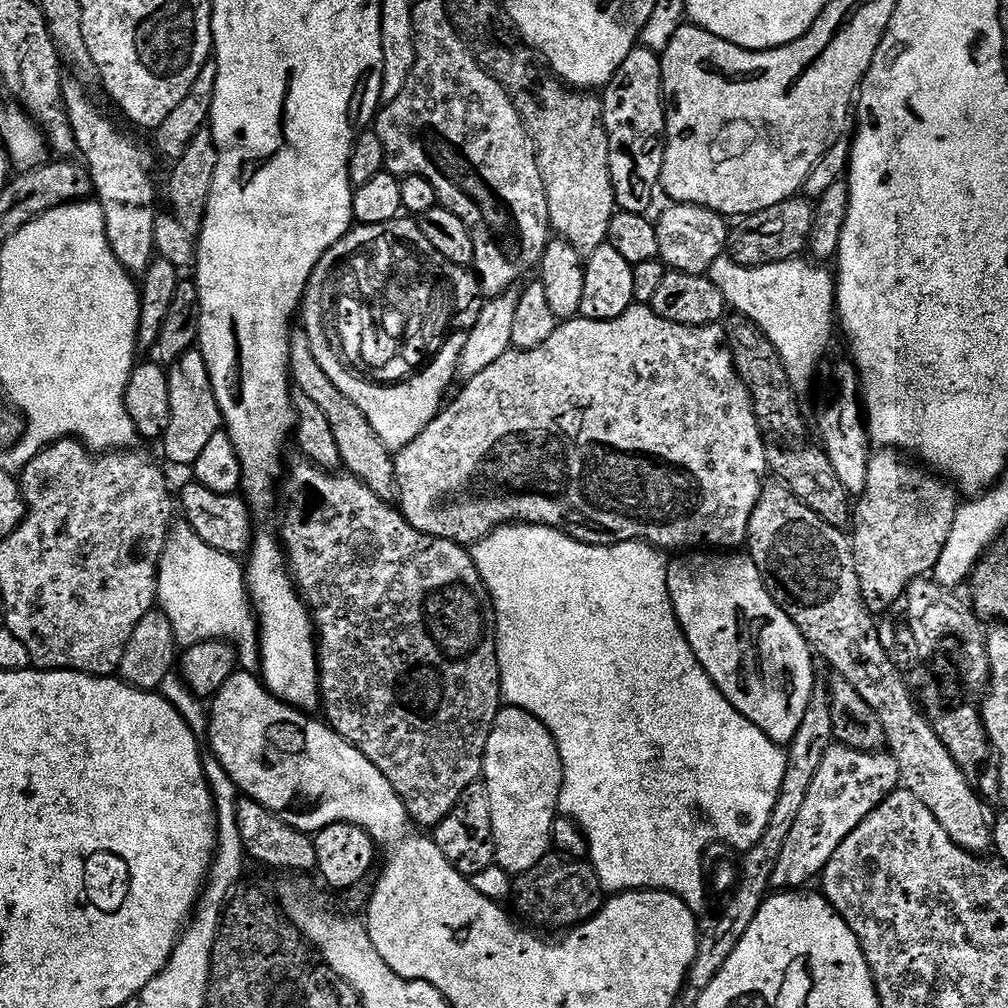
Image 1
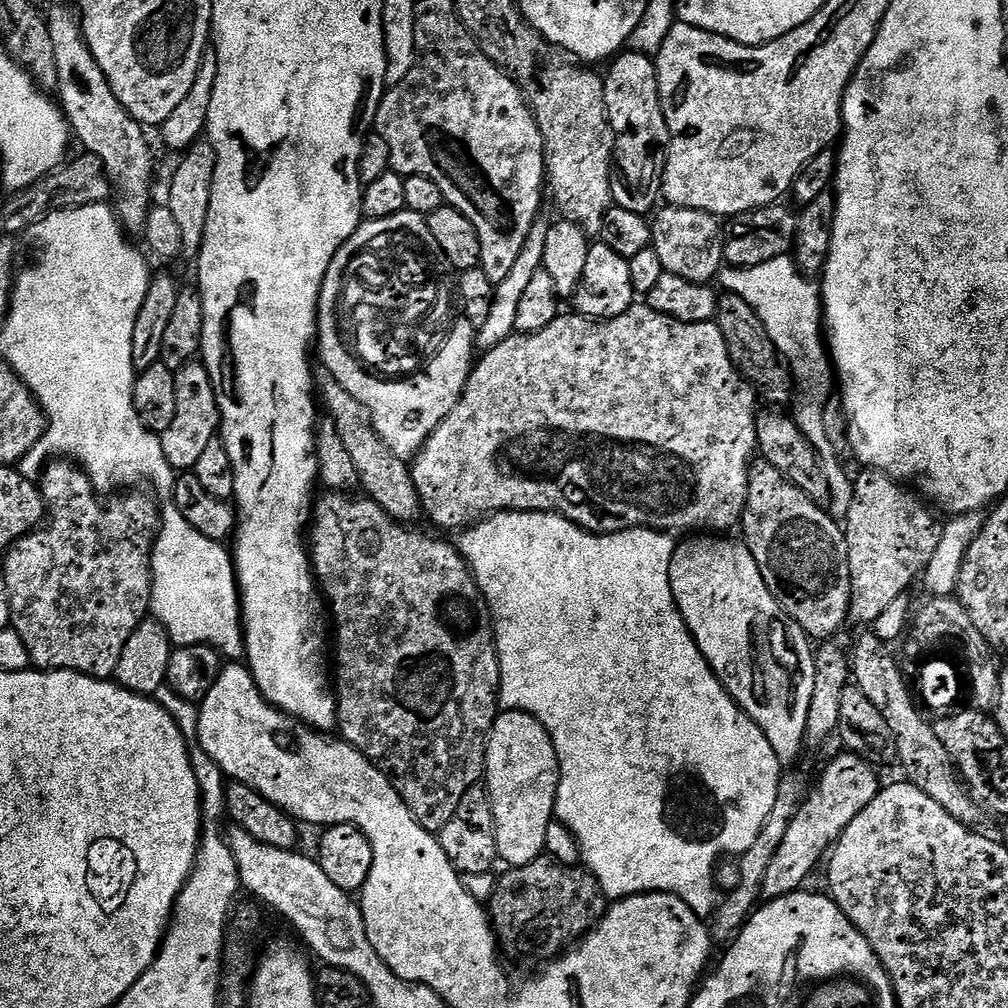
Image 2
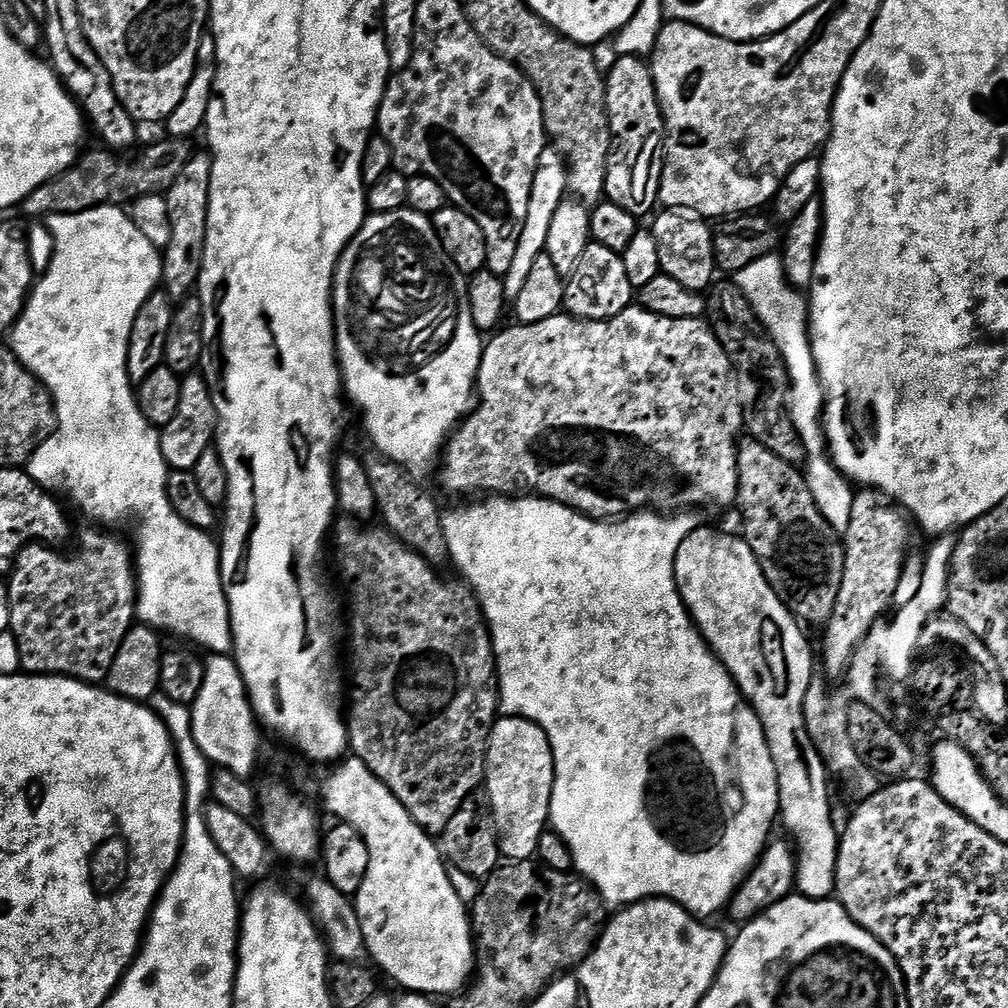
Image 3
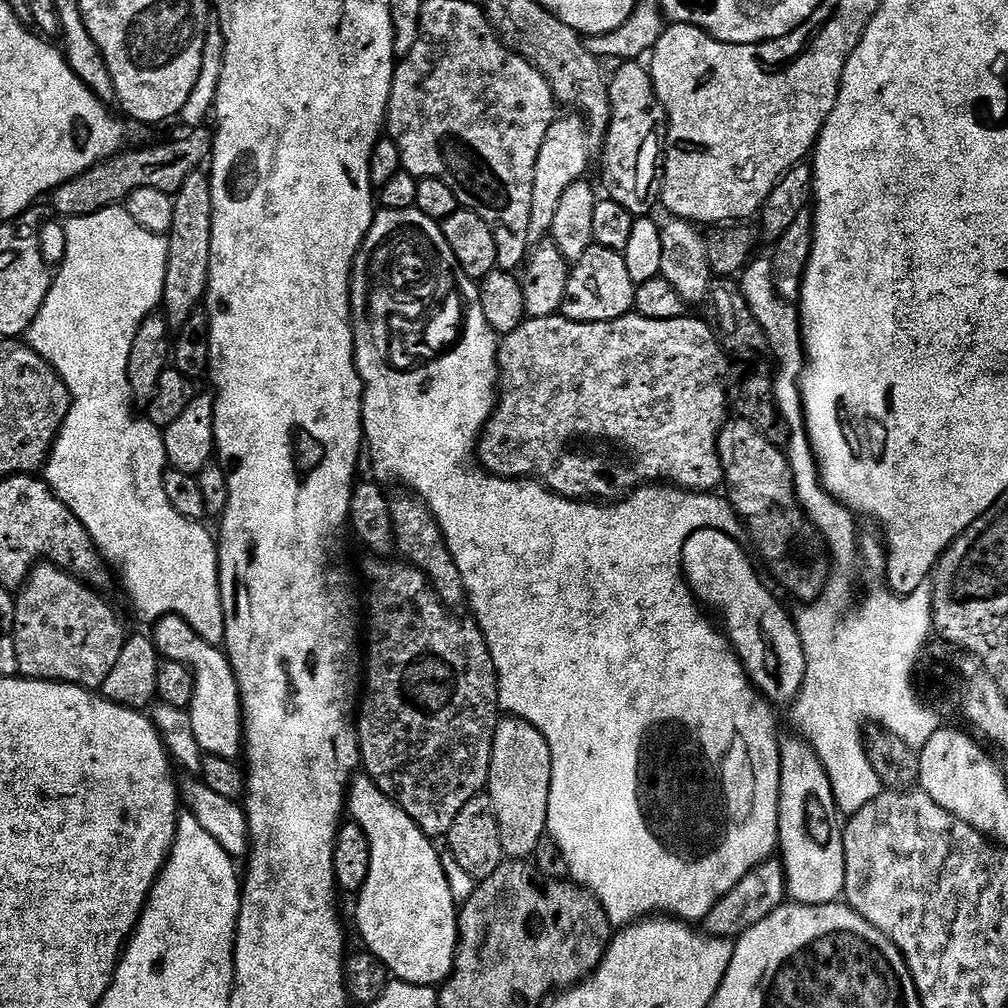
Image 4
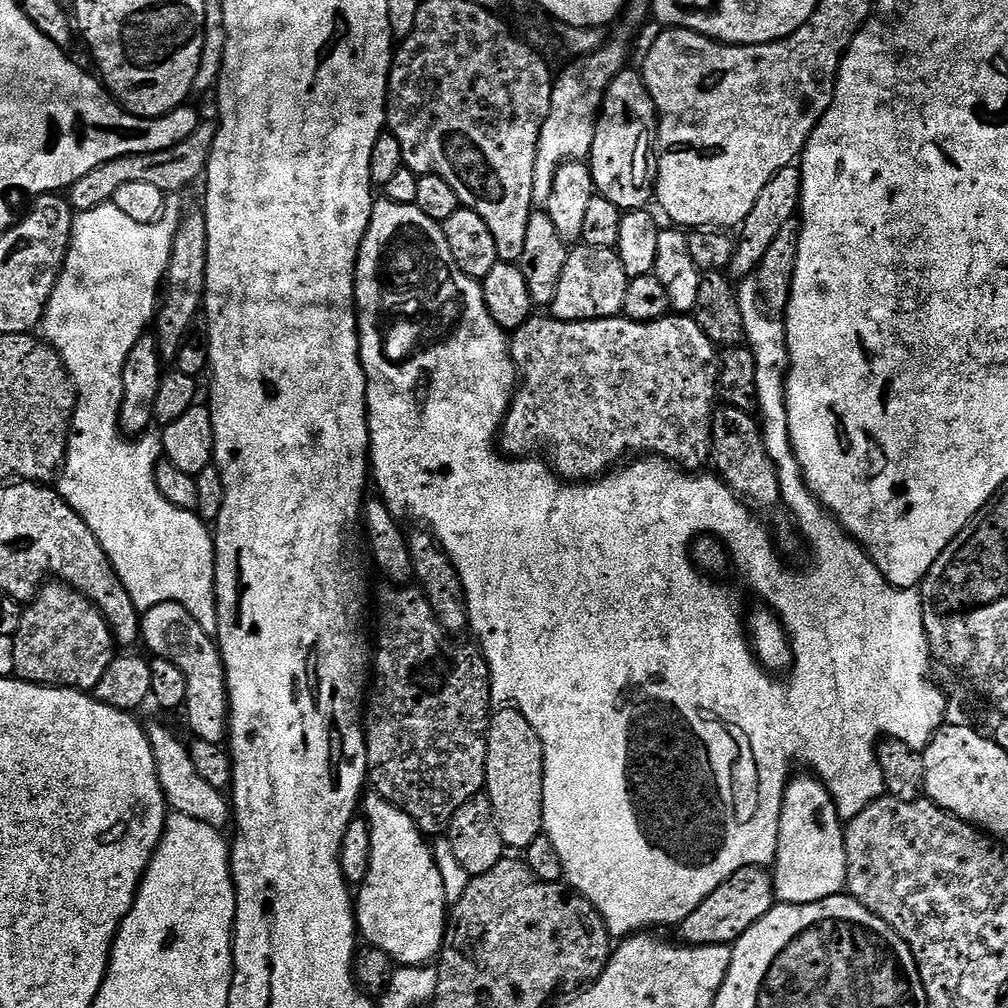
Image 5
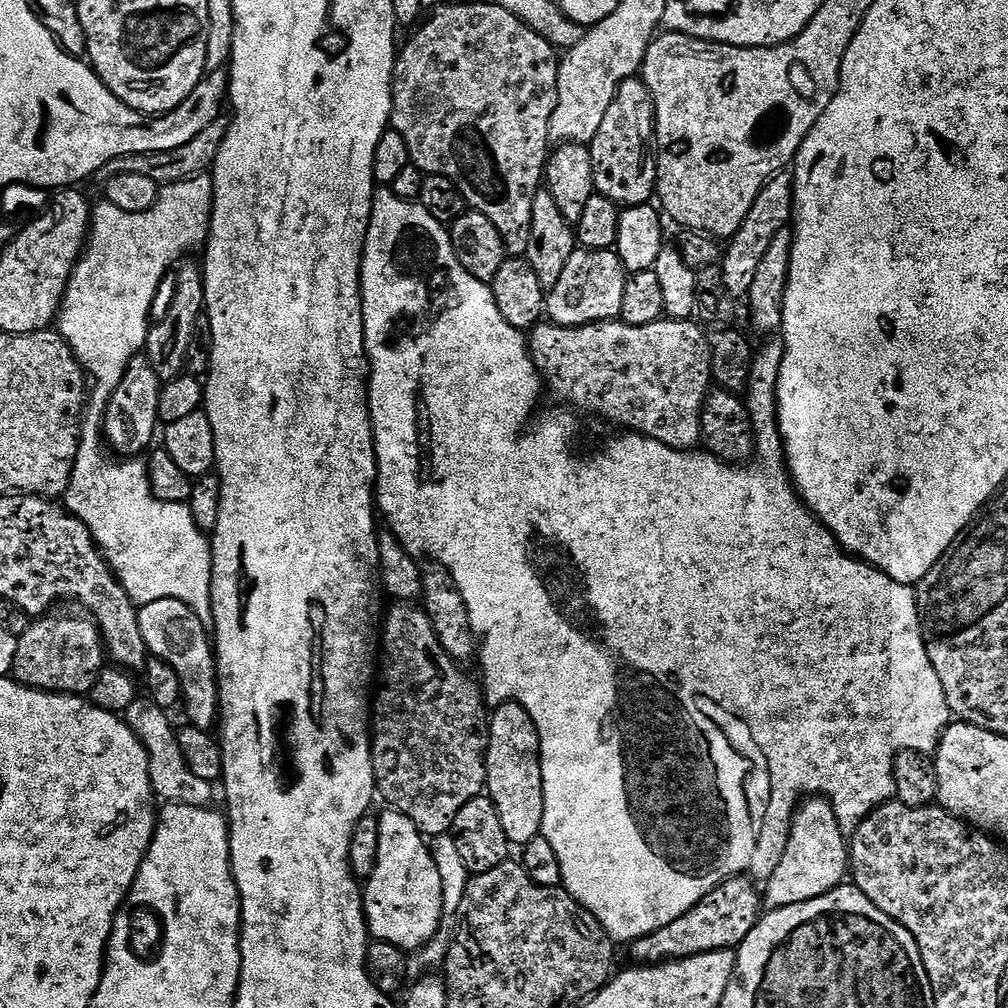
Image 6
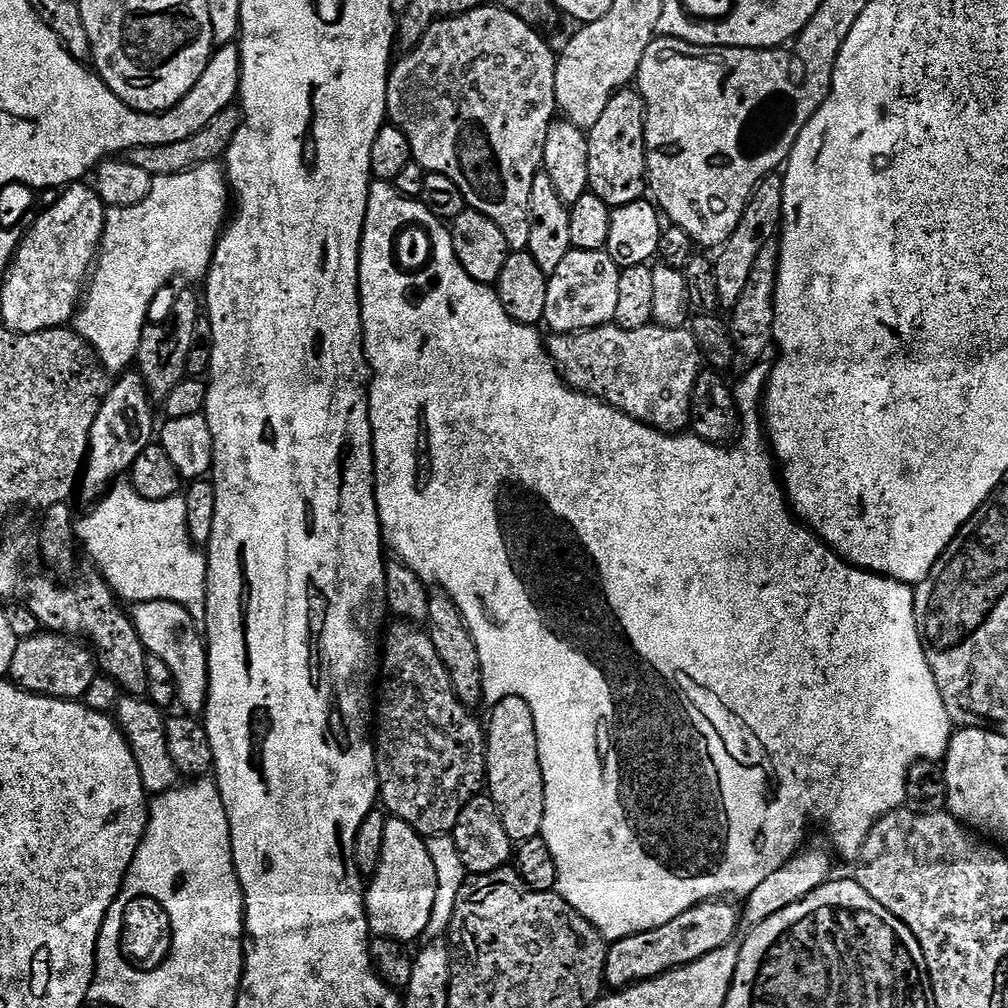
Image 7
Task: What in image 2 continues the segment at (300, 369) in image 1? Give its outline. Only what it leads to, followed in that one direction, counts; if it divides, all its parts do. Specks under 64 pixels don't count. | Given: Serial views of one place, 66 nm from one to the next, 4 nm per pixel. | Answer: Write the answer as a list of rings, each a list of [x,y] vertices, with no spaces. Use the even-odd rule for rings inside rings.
[[[324,374],[321,377],[318,380],[319,399],[323,407],[324,404],[328,407],[327,415],[338,430],[338,438],[342,438],[346,451],[350,453],[350,458],[358,469],[363,495],[382,506],[382,510],[386,510],[392,519],[399,520],[401,524],[411,525],[416,522],[412,520],[421,519],[418,490],[412,481],[412,469],[406,463],[405,457],[394,454],[394,450],[390,450],[390,446],[382,442],[378,430],[374,430],[367,410],[362,402],[358,402],[358,398],[354,398],[354,394],[346,394],[346,390],[342,390],[342,386],[332,376]]]

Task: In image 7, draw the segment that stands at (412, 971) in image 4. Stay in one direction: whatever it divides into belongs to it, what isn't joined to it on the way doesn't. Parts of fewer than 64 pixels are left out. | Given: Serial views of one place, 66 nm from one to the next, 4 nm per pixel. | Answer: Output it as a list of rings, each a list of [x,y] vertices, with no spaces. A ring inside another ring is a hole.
[[[389,818],[386,838],[382,838],[382,862],[371,876],[364,898],[371,935],[391,936],[401,942],[421,939],[434,910],[435,893],[434,862],[430,862],[425,837],[418,835],[406,822]]]

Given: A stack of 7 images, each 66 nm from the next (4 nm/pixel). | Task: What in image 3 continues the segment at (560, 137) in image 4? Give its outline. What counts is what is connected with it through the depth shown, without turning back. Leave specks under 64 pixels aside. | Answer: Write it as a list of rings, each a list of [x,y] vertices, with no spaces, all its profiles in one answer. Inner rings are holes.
[[[545,147],[542,158],[538,162],[538,170],[534,174],[534,186],[530,190],[530,210],[526,210],[526,226],[522,226],[522,238],[518,238],[518,246],[508,273],[503,276],[504,292],[509,301],[515,302],[526,277],[534,267],[539,256],[545,255],[546,238],[550,235],[550,222],[554,222],[554,213],[558,206],[569,195],[568,166],[564,157],[556,151],[555,147]]]

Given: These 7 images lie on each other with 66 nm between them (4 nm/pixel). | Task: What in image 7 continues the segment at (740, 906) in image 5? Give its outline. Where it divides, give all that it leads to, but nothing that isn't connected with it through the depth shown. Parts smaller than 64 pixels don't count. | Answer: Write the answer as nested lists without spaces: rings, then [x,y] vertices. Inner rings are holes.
[[[713,898],[695,904],[686,914],[678,914],[674,922],[658,926],[654,930],[639,932],[609,943],[604,967],[604,982],[609,989],[631,988],[643,980],[653,980],[675,972],[688,964],[706,958],[714,950],[724,948],[737,939],[736,927],[742,924],[742,916],[736,913],[733,901],[728,898]]]

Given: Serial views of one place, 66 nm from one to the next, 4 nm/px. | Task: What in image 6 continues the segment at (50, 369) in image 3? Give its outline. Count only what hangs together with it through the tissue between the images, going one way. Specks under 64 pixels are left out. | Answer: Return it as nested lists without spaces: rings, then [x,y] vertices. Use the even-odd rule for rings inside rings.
[[[201,174],[192,176],[188,180],[179,180],[173,184],[165,184],[160,188],[160,197],[154,202],[154,206],[150,206],[150,210],[146,210],[142,214],[130,214],[126,210],[118,210],[118,206],[107,202],[97,203],[92,209],[92,222],[90,231],[86,241],[86,247],[80,257],[80,261],[76,263],[76,269],[72,271],[72,276],[68,279],[68,289],[64,291],[64,300],[60,303],[58,313],[58,331],[63,336],[65,342],[72,348],[72,352],[76,355],[76,361],[85,373],[90,377],[90,395],[86,401],[86,411],[83,421],[80,425],[80,445],[78,446],[78,454],[76,461],[72,467],[72,477],[68,483],[68,490],[64,493],[62,500],[72,515],[77,516],[83,522],[90,534],[95,538],[96,544],[100,547],[105,558],[108,560],[108,565],[115,572],[116,577],[122,582],[122,586],[130,594],[130,598],[135,602],[137,607],[144,607],[150,602],[158,602],[162,598],[174,598],[176,601],[186,603],[190,606],[190,610],[194,610],[195,616],[202,621],[206,626],[213,623],[212,619],[212,545],[209,537],[198,530],[198,526],[194,522],[194,518],[190,514],[187,504],[167,504],[158,498],[154,498],[154,494],[150,490],[148,482],[148,466],[143,459],[140,458],[117,458],[110,454],[106,447],[106,441],[102,435],[102,425],[104,423],[104,411],[110,402],[110,398],[114,394],[114,390],[118,390],[118,382],[122,382],[122,374],[126,374],[126,366],[134,359],[141,355],[143,346],[148,340],[148,329],[150,327],[150,319],[148,315],[152,312],[152,299],[156,296],[156,291],[160,288],[160,283],[164,280],[164,275],[168,272],[168,267],[172,263],[175,265],[181,258],[187,254],[191,248],[199,249],[201,245],[208,239],[208,227],[212,225],[212,178],[211,175]]]

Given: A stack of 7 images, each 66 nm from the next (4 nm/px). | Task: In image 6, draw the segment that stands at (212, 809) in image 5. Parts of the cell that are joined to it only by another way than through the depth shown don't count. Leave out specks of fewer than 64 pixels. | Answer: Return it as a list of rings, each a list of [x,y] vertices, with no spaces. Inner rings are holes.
[[[137,695],[122,718],[134,730],[134,734],[144,743],[150,766],[150,782],[152,790],[165,805],[185,804],[195,808],[211,805],[213,785],[202,778],[194,778],[194,770],[186,766],[186,758],[182,758],[182,750],[178,747],[177,725],[172,725],[169,709],[158,706],[158,702],[148,699],[147,695]]]

